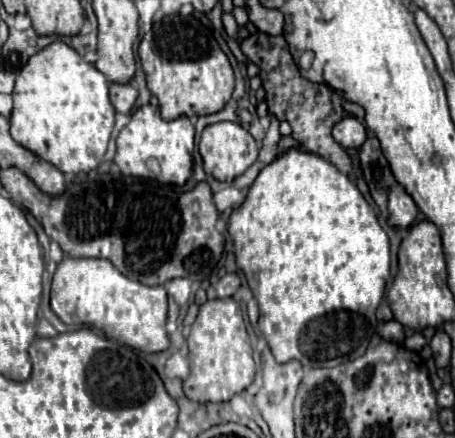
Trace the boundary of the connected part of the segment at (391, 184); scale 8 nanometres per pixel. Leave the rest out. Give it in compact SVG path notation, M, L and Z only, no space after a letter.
M368 137L364 141L364 145L358 151L358 161L360 161L362 173L364 173L364 181L366 181L368 189L370 189L370 195L372 195L374 203L378 205L378 209L380 209L382 217L386 219L386 223L390 227L404 227L404 229L408 229L414 223L416 215L418 215L418 207L414 205L414 201L410 199L410 195L402 189L402 185L396 181L396 177L392 175L390 165L388 165L386 157L382 155L376 137Z

